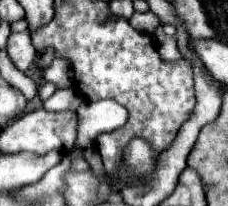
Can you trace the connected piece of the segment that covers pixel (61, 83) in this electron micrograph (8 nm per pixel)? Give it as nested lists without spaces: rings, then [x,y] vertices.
[[[58,57],[52,61],[52,65],[44,71],[44,79],[54,83],[58,89],[70,87],[72,85],[72,77],[70,77],[70,65],[66,59]]]

